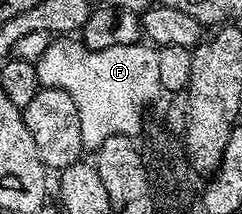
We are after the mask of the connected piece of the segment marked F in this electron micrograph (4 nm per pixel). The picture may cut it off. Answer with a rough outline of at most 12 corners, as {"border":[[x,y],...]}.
{"border":[[57,38],[41,87],[74,97],[82,145],[135,130],[158,50]]}

